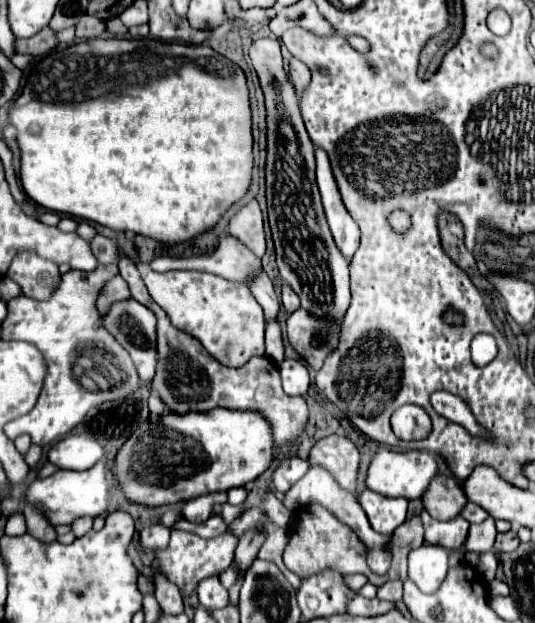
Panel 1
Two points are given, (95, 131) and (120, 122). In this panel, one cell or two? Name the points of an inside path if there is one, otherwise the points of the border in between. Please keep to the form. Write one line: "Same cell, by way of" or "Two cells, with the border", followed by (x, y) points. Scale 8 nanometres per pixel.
Same cell, by way of (107, 131)

